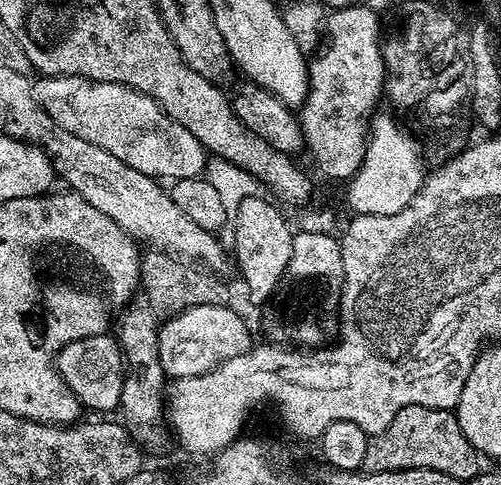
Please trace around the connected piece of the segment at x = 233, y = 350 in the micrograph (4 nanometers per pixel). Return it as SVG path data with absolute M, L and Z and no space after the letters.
M199 304L186 310L182 310L168 319L169 323L163 325L157 332L157 347L159 348L159 360L162 368L170 379L190 378L206 374L213 370L220 362L226 362L231 356L239 356L250 349L249 326L232 310L232 305L226 304Z

